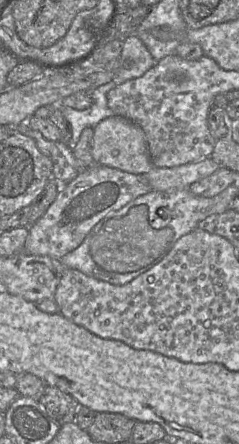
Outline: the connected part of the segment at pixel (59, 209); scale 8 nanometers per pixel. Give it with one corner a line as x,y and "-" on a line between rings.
96,163
88,166
69,183
62,185
55,201
29,227
23,253
61,259
76,249
91,229
109,213
123,208
139,196
153,191
144,175
127,173

